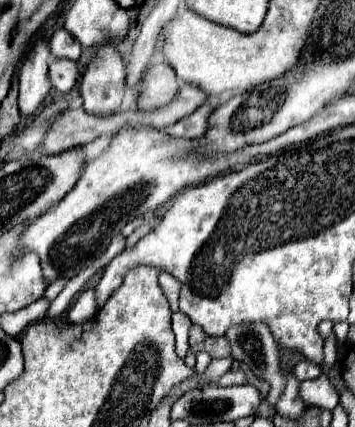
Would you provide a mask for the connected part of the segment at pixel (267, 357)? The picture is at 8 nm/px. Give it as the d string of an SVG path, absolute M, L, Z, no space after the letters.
M245 322L239 326L231 326L225 336L229 338L233 358L247 364L257 378L267 380L271 384L269 400L277 400L281 394L281 386L285 386L285 378L281 378L279 374L279 350L277 346L269 346L269 342L277 342L267 324Z

